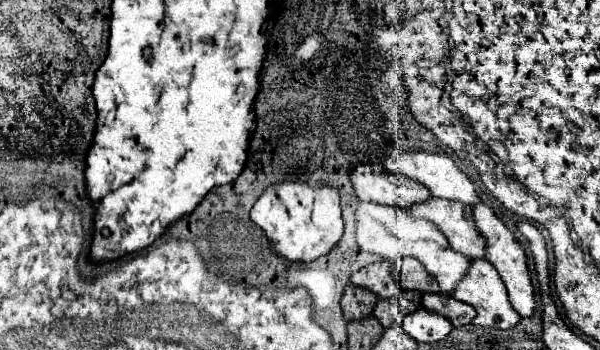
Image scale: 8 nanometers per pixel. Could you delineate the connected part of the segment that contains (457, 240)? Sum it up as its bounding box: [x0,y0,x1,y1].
[408,198,486,258]

